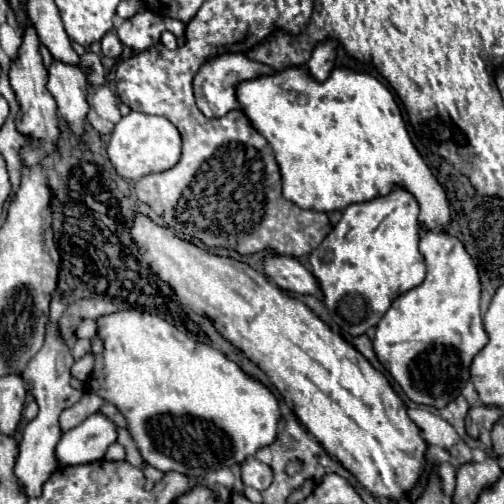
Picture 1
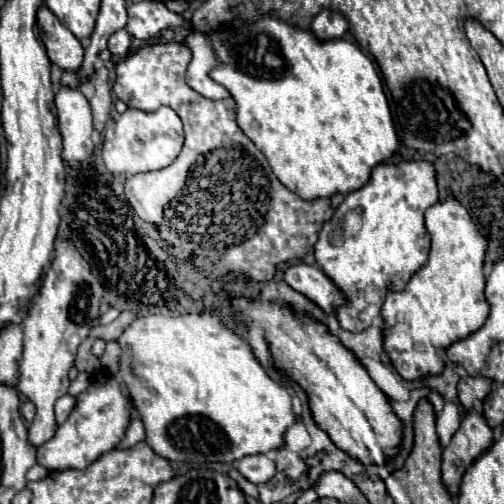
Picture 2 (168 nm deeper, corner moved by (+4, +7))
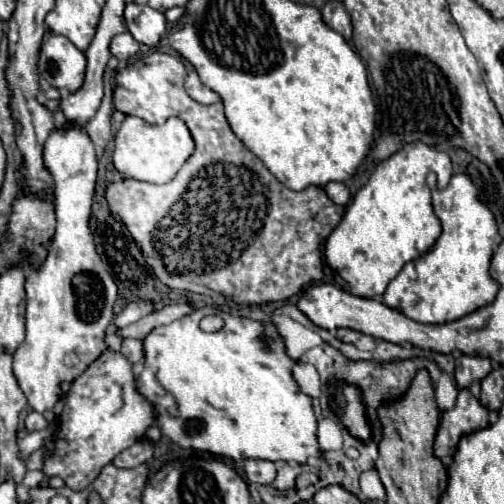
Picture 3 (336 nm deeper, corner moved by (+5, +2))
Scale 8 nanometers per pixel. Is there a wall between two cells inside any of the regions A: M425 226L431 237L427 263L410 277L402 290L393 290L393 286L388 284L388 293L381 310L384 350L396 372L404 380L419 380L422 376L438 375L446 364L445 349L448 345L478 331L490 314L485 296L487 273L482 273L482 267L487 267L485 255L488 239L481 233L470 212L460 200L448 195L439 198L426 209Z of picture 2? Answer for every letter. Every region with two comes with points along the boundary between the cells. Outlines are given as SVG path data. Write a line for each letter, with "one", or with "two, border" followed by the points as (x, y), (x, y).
A: one

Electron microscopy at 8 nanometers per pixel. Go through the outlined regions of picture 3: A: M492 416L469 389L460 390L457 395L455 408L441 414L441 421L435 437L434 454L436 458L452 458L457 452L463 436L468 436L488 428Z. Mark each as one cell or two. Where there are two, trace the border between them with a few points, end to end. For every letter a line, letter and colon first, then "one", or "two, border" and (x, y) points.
A: one

